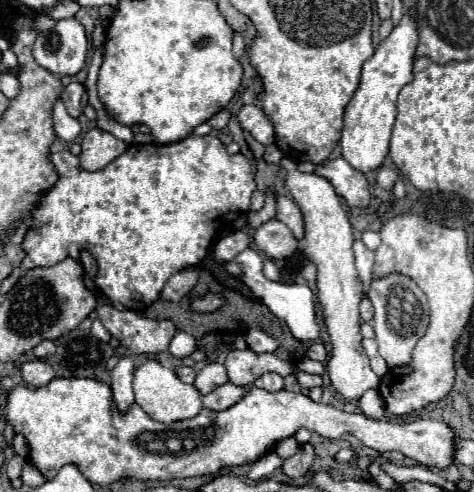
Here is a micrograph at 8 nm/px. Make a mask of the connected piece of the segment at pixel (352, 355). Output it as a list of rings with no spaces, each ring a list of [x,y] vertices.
[[[284,157],[280,161],[280,165],[288,171],[286,185],[304,215],[304,249],[302,249],[302,253],[318,269],[316,297],[322,305],[324,325],[326,325],[326,331],[330,335],[330,345],[332,345],[332,355],[328,359],[326,371],[330,375],[334,389],[346,401],[358,401],[368,389],[378,387],[380,377],[372,371],[370,359],[362,347],[358,305],[360,305],[360,289],[364,291],[364,285],[362,285],[362,279],[358,277],[358,271],[354,265],[352,227],[350,227],[348,215],[342,207],[342,201],[336,195],[336,191],[328,179],[318,177],[314,173],[300,173],[296,169],[296,163],[288,157]]]

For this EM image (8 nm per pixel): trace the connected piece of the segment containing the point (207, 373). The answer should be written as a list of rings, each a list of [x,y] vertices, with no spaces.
[[[208,363],[208,365],[196,375],[194,385],[196,385],[196,389],[198,389],[202,395],[206,395],[206,393],[214,391],[216,387],[224,385],[226,381],[228,381],[228,375],[226,375],[224,365],[220,365],[220,363]]]

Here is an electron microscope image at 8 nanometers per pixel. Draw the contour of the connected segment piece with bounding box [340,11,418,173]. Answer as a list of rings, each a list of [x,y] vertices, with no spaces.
[[[406,11],[400,25],[378,45],[376,53],[364,63],[360,85],[344,111],[344,131],[340,139],[342,157],[358,171],[368,173],[378,169],[388,155],[388,141],[396,119],[396,99],[400,89],[410,83],[414,51],[418,45],[418,31],[414,25],[414,11]]]

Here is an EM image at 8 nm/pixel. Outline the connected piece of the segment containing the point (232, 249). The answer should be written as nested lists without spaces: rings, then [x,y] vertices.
[[[232,231],[216,241],[214,257],[216,261],[232,261],[248,245],[250,245],[250,237],[244,231]]]

